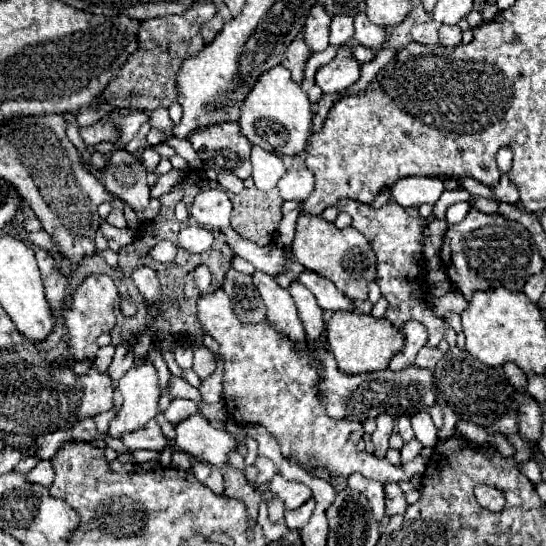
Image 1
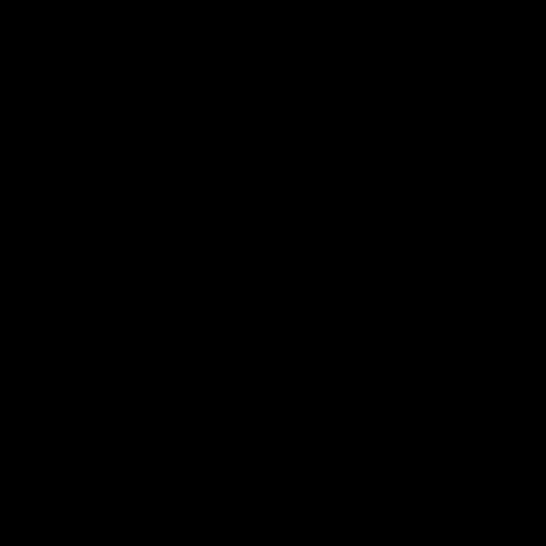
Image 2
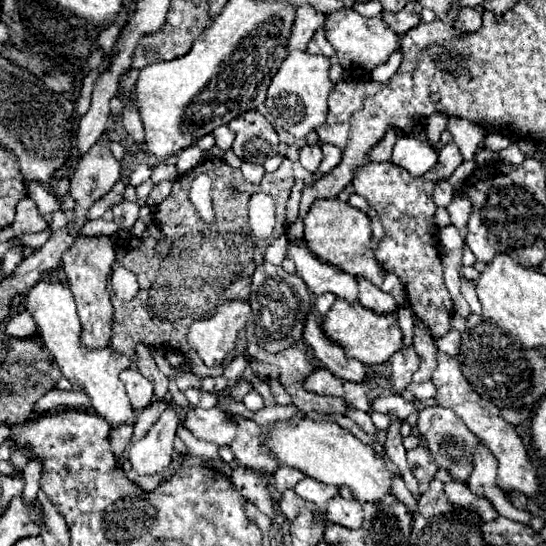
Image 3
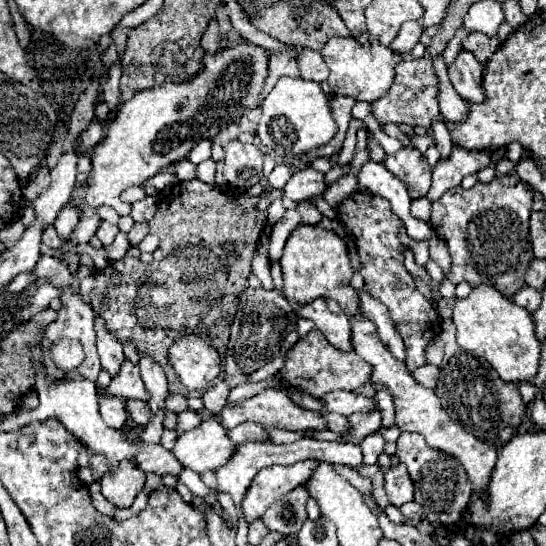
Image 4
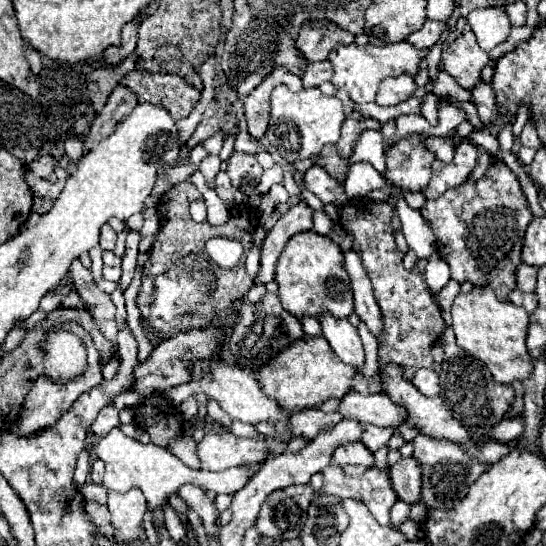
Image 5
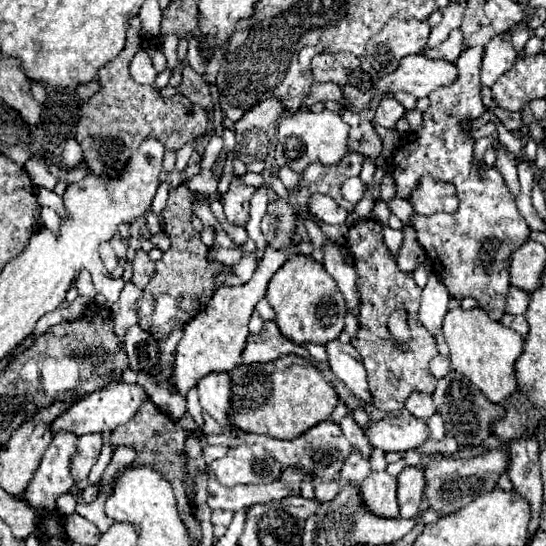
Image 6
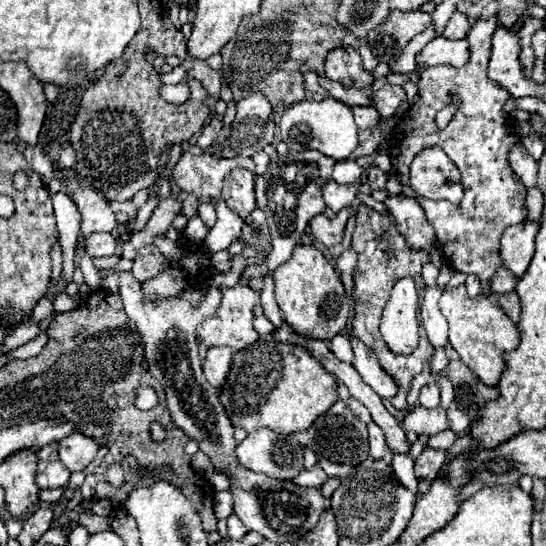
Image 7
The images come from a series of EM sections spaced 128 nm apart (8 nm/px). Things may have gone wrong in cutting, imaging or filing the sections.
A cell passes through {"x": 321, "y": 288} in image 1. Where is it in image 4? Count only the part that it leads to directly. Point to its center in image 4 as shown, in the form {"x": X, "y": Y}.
{"x": 417, "y": 409}

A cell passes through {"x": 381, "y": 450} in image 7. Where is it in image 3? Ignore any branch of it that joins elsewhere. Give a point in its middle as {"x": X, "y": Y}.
{"x": 247, "y": 447}

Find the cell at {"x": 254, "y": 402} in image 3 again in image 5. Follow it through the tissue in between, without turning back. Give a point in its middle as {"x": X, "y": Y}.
{"x": 239, "y": 394}

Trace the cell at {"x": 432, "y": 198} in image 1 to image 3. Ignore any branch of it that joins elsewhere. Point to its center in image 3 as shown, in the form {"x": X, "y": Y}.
{"x": 418, "y": 157}

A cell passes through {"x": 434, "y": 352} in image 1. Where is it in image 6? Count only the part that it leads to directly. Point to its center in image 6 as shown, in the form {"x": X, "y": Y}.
{"x": 421, "y": 406}

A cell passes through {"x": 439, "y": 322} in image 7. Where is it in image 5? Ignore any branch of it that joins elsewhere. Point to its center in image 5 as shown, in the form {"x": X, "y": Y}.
{"x": 437, "y": 276}

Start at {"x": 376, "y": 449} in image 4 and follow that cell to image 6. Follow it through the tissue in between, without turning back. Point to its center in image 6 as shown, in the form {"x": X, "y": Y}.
{"x": 353, "y": 433}

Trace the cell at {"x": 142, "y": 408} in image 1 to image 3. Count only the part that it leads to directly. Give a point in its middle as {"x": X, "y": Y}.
{"x": 151, "y": 454}

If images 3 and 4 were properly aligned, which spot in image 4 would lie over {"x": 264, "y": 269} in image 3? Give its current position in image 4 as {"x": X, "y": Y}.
{"x": 244, "y": 289}

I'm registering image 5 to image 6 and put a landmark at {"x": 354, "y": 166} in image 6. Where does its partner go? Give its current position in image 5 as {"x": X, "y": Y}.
{"x": 357, "y": 149}

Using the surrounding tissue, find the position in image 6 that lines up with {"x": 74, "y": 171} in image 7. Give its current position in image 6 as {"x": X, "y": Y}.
{"x": 73, "y": 181}

